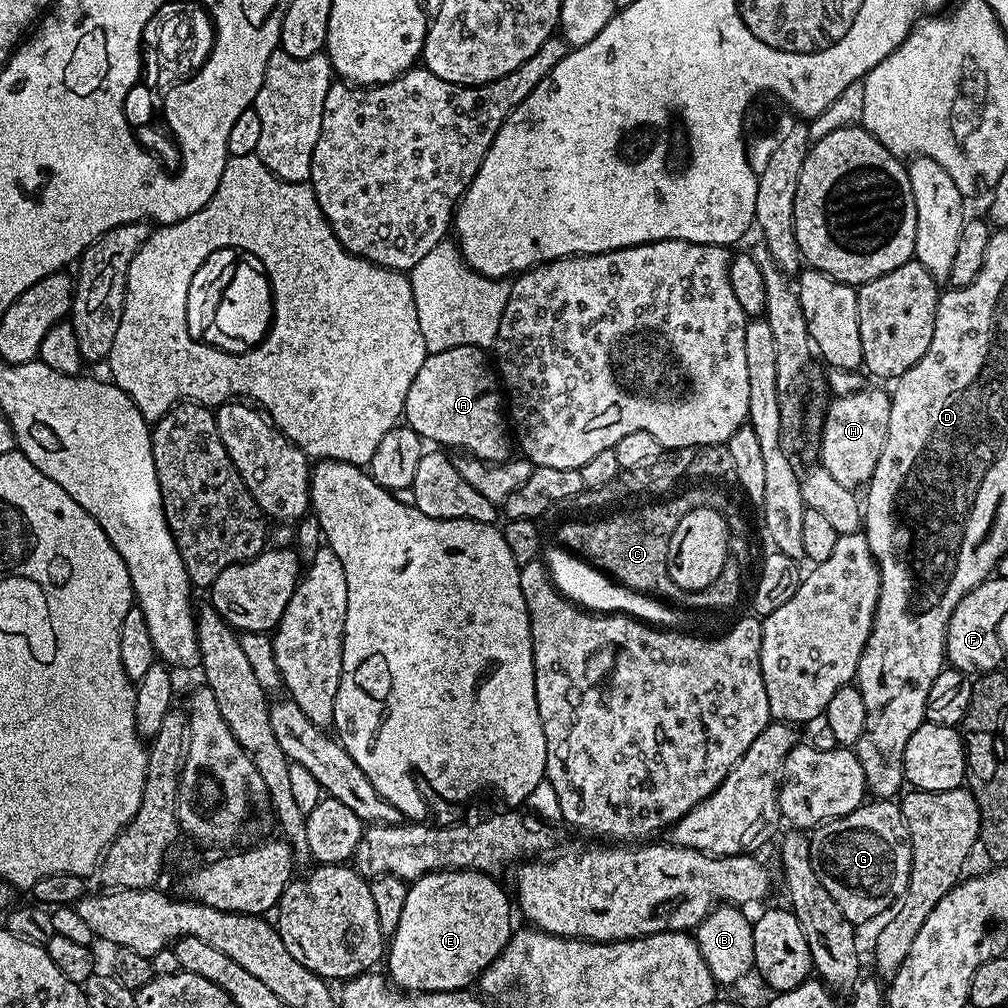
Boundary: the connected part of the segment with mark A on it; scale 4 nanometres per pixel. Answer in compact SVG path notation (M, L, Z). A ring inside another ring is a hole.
M454 346L454 350L442 350L429 354L422 362L410 394L406 394L403 419L425 442L443 446L445 449L461 448L461 453L490 464L503 464L514 452L514 436L506 415L506 396L498 379L498 373L489 353L474 346Z

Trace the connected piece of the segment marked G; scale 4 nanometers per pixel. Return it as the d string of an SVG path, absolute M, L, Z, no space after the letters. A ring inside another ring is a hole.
M876 798L871 802L819 825L810 836L810 862L814 862L814 874L818 874L818 882L826 886L830 898L838 902L838 910L842 910L853 926L861 926L875 916L883 917L899 901L908 891L912 865L908 827L904 824L899 803L892 798Z

